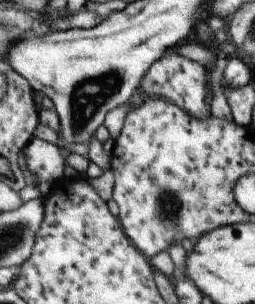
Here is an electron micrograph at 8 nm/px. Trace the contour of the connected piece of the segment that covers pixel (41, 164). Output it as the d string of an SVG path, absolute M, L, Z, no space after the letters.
M34 138L23 151L27 169L36 179L44 197L52 193L54 181L65 175L66 159L58 146L58 144L52 145L48 141Z

